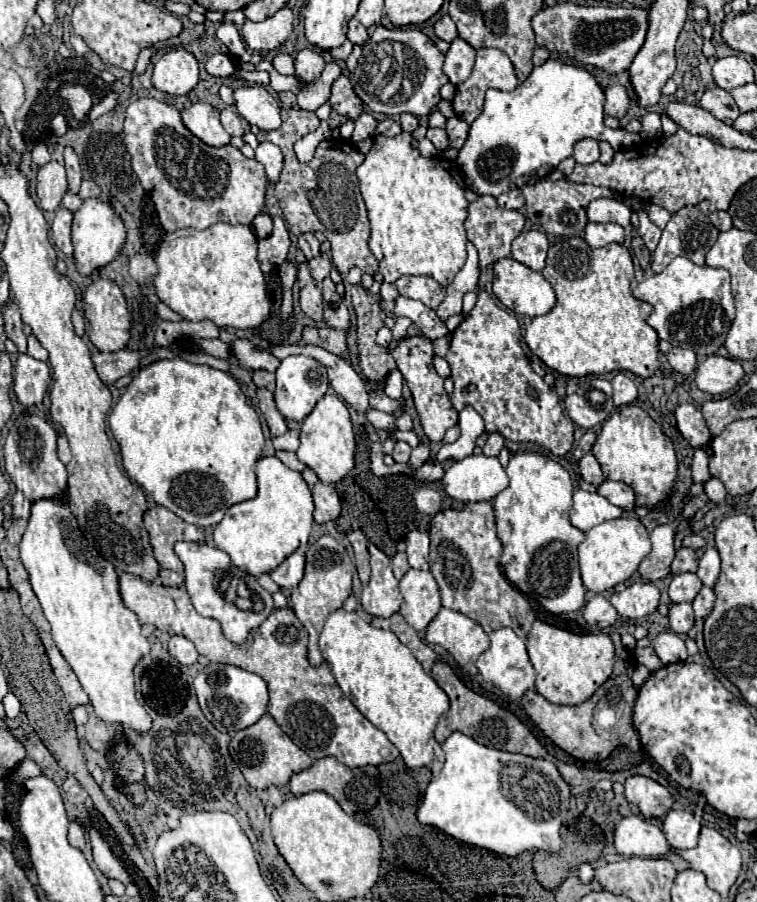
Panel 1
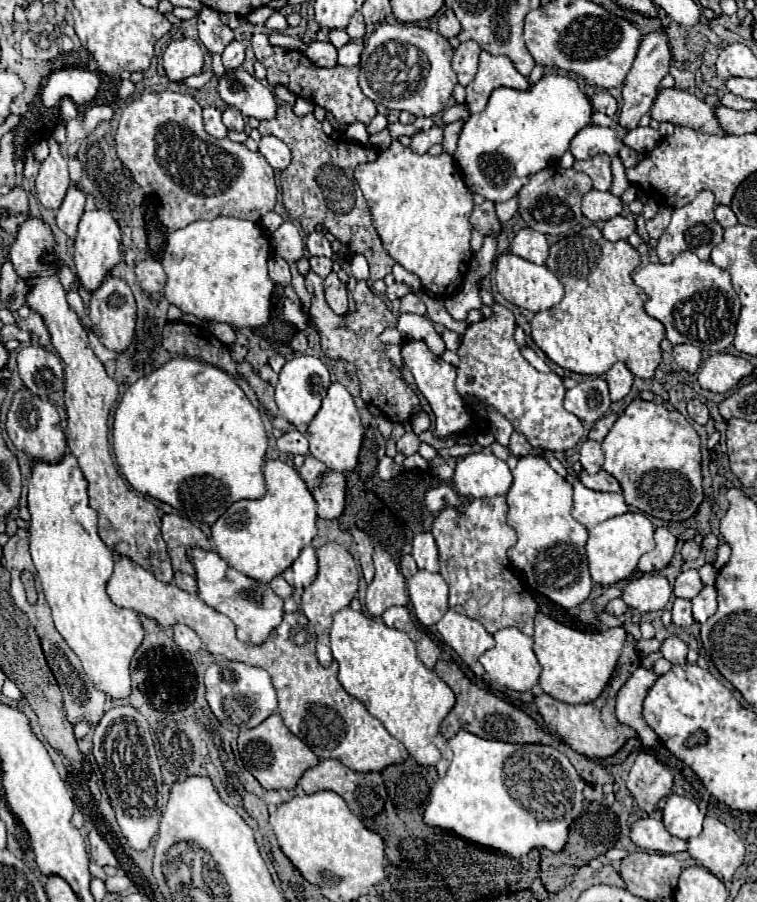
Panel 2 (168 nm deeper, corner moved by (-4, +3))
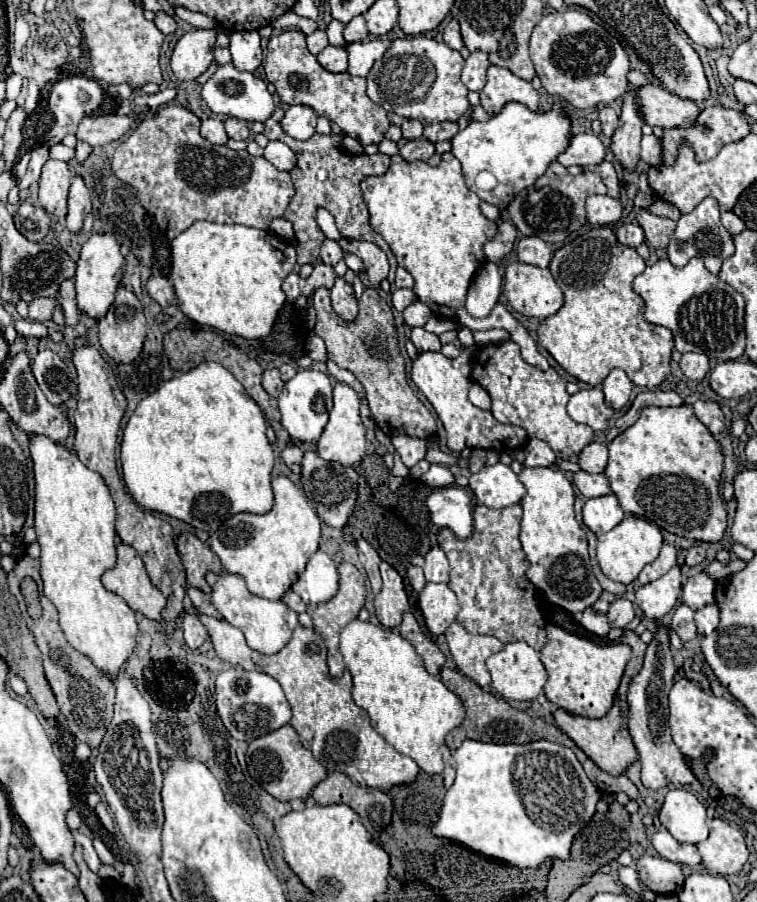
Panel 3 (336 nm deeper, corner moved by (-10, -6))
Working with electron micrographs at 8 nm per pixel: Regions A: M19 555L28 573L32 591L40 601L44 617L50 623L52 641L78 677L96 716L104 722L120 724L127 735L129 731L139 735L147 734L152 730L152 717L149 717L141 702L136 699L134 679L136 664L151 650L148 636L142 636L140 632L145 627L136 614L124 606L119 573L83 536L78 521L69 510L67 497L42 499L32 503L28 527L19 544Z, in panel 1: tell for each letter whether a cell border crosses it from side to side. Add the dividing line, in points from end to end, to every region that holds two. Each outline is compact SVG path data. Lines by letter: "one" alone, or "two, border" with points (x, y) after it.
A: one

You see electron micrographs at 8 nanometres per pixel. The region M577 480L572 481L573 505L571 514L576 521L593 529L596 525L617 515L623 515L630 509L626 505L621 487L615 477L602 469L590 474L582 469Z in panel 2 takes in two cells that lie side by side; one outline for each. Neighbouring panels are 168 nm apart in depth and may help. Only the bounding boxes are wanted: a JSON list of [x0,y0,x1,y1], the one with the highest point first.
[[576,469,621,492],[571,480,630,529]]

